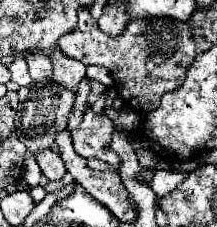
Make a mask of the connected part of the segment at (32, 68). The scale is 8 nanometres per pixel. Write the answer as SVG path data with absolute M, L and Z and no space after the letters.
M27 53L27 63L29 63L29 73L31 73L31 79L33 81L43 81L43 79L49 79L51 73L53 73L53 65L51 65L51 59L43 53Z

